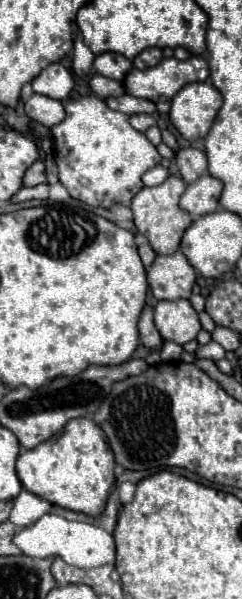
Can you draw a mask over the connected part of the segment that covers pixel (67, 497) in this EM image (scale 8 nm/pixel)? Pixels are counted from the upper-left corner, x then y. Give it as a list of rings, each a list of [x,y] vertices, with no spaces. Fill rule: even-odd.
[[[72,419],[56,439],[22,453],[16,461],[16,473],[22,487],[54,505],[86,515],[100,515],[114,487],[114,453],[110,451],[104,431],[92,419]]]

